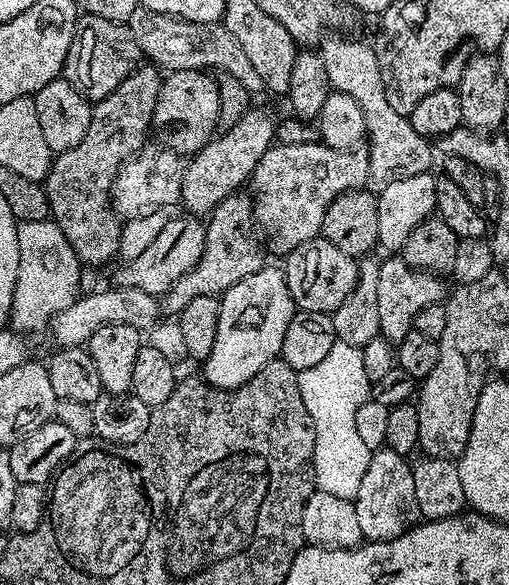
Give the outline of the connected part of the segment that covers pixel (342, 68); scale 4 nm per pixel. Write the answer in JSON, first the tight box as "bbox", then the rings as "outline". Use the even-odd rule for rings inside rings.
{"bbox":[321,40,431,186],"outline":[[[329,40],[322,45],[321,55],[325,62],[325,70],[329,73],[332,89],[357,98],[357,106],[361,106],[361,114],[365,114],[365,140],[368,145],[371,143],[371,148],[366,149],[368,177],[372,181],[376,180],[377,185],[384,186],[397,182],[398,179],[413,178],[414,175],[426,173],[431,168],[428,137],[417,134],[410,119],[397,114],[397,110],[389,106],[374,47],[363,40]]]}

